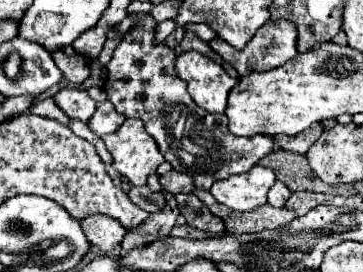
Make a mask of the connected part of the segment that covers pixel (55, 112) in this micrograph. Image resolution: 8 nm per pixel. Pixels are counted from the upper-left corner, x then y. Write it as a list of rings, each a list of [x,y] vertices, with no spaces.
[[[53,97],[47,98],[42,101],[38,101],[34,106],[32,106],[32,114],[50,117],[50,119],[56,119],[58,123],[62,125],[70,125],[70,117],[66,117],[58,106],[55,104]]]

